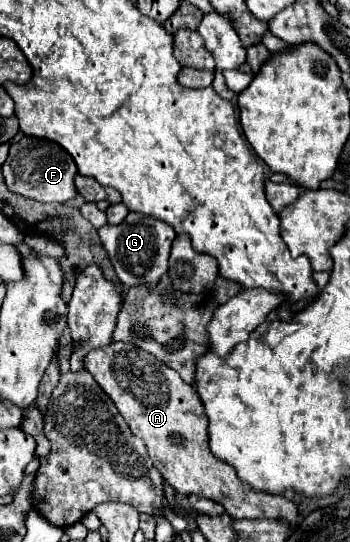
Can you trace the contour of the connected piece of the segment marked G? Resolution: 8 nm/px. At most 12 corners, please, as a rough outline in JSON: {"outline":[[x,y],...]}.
{"outline":[[130,211],[98,229],[118,279],[156,285],[174,229]]}

